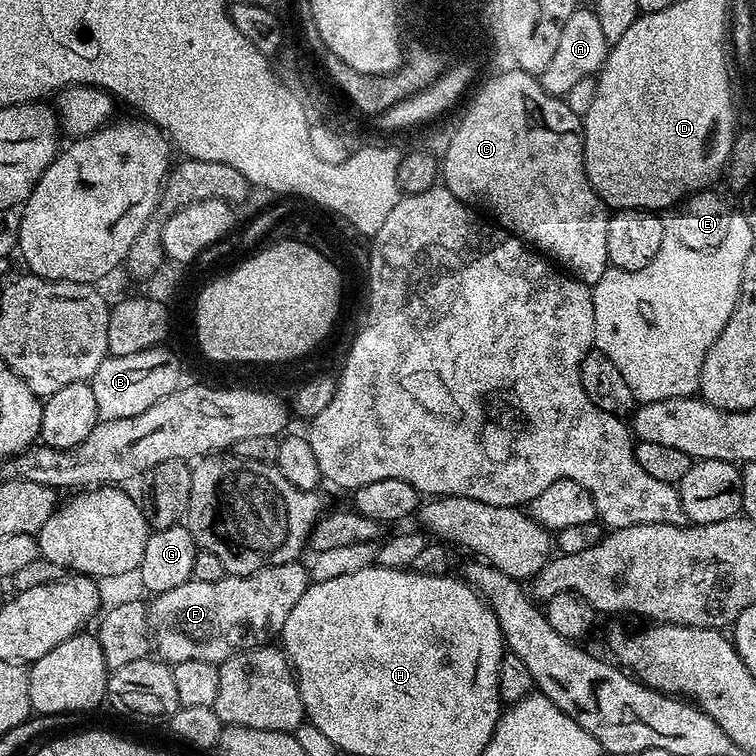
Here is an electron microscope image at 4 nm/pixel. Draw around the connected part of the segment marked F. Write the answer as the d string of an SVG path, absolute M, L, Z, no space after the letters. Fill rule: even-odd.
M279 564L249 576L225 574L218 582L191 579L174 590L153 595L146 615L155 655L169 665L193 660L219 666L241 649L267 645L271 636L283 633L290 610L306 594L310 572L302 565Z

